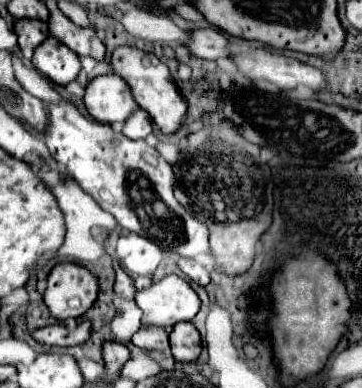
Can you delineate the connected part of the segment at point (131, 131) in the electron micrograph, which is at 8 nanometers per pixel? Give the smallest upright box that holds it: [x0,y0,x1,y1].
[123,110,153,140]

